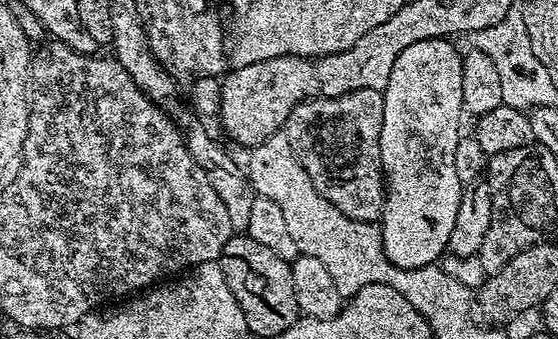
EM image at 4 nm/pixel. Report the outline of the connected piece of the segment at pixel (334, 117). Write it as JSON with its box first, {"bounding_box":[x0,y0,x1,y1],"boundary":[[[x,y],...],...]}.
{"bounding_box":[284,90,386,223],"boundary":[[[357,90],[335,98],[311,98],[300,103],[288,116],[284,133],[298,163],[308,172],[308,180],[344,216],[357,222],[377,223],[383,217],[386,186],[380,156],[380,132],[384,124],[384,100],[381,90]]]}

